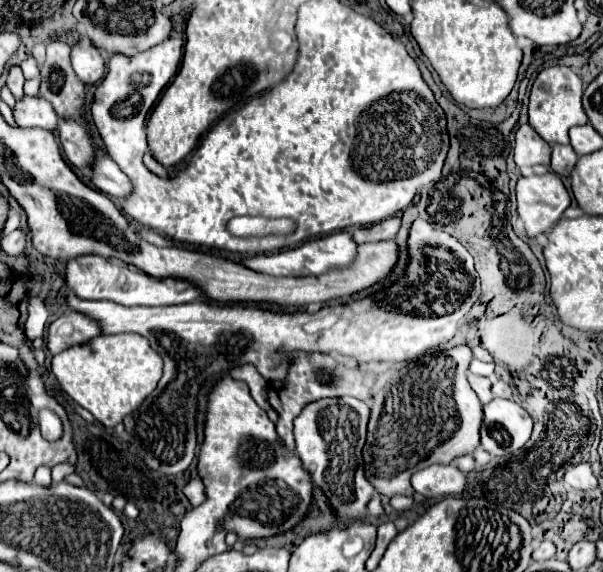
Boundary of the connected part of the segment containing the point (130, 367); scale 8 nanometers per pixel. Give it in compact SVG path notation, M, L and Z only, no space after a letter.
M100 334L82 346L72 346L52 358L52 374L60 382L60 388L76 400L82 408L86 408L98 422L106 428L114 428L122 422L124 416L134 412L144 398L156 388L162 378L162 358L156 350L150 348L148 340L138 334Z

